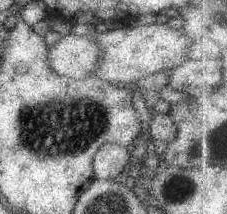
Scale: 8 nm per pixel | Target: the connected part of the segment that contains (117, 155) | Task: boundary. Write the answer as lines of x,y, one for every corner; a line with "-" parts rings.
117,143
102,144
96,151
92,160
93,179
110,180
129,165
129,153
125,147

